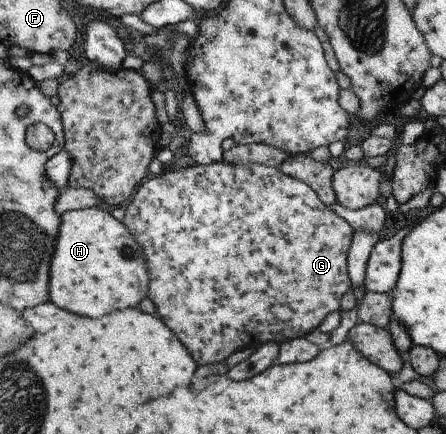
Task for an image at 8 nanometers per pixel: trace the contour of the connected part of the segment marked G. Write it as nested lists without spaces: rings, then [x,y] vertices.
[[[223,160],[210,165],[195,164],[179,170],[167,167],[160,175],[140,184],[125,210],[122,223],[129,229],[145,255],[149,275],[149,298],[156,306],[156,313],[179,337],[199,366],[225,361],[231,354],[244,348],[258,348],[266,342],[281,344],[307,336],[323,322],[327,314],[341,310],[341,297],[352,289],[348,273],[348,250],[354,228],[332,207],[324,205],[308,184],[287,176],[279,167],[259,163],[232,165]]]

